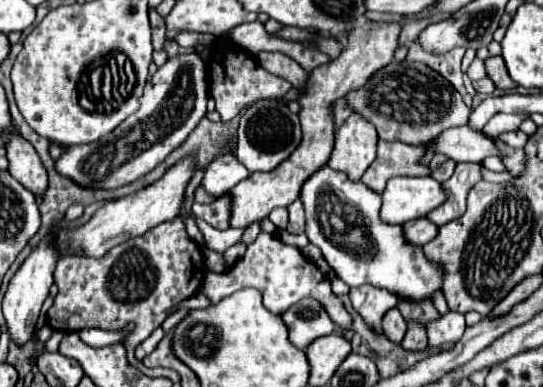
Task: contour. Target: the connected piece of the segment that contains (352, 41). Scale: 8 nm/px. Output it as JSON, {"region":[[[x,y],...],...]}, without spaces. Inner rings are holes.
{"region":[[[368,22],[364,28],[354,28],[348,36],[348,44],[342,50],[342,54],[336,60],[322,64],[310,72],[306,90],[298,100],[302,142],[274,170],[252,172],[252,176],[248,176],[240,184],[236,184],[236,188],[232,188],[232,202],[234,202],[232,220],[230,220],[232,228],[246,228],[256,220],[266,218],[274,208],[288,206],[298,198],[304,180],[312,176],[312,172],[322,168],[334,150],[334,102],[338,98],[344,98],[348,92],[362,88],[374,72],[378,72],[380,68],[392,62],[394,50],[398,48],[398,34],[400,34],[400,26],[396,22],[390,24]]]}

